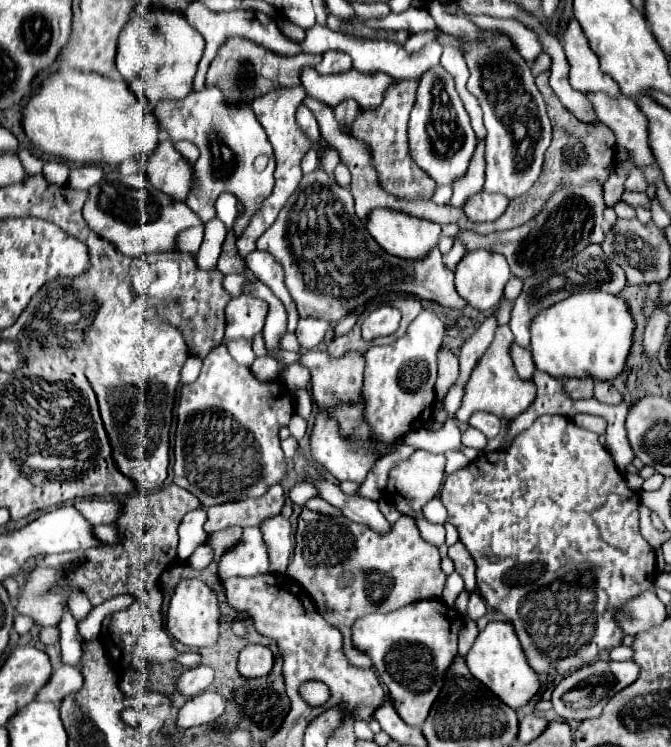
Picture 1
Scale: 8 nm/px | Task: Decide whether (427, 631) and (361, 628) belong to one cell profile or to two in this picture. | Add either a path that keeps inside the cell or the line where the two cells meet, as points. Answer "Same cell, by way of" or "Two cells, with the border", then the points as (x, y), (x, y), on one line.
Same cell, by way of (395, 632)

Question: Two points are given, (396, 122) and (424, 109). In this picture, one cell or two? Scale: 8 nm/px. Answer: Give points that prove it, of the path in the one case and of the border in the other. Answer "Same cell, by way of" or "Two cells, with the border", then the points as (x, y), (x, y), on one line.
Two cells, with the border (420, 78), (416, 102), (411, 110), (408, 123), (409, 150), (417, 166), (433, 178), (437, 186)

